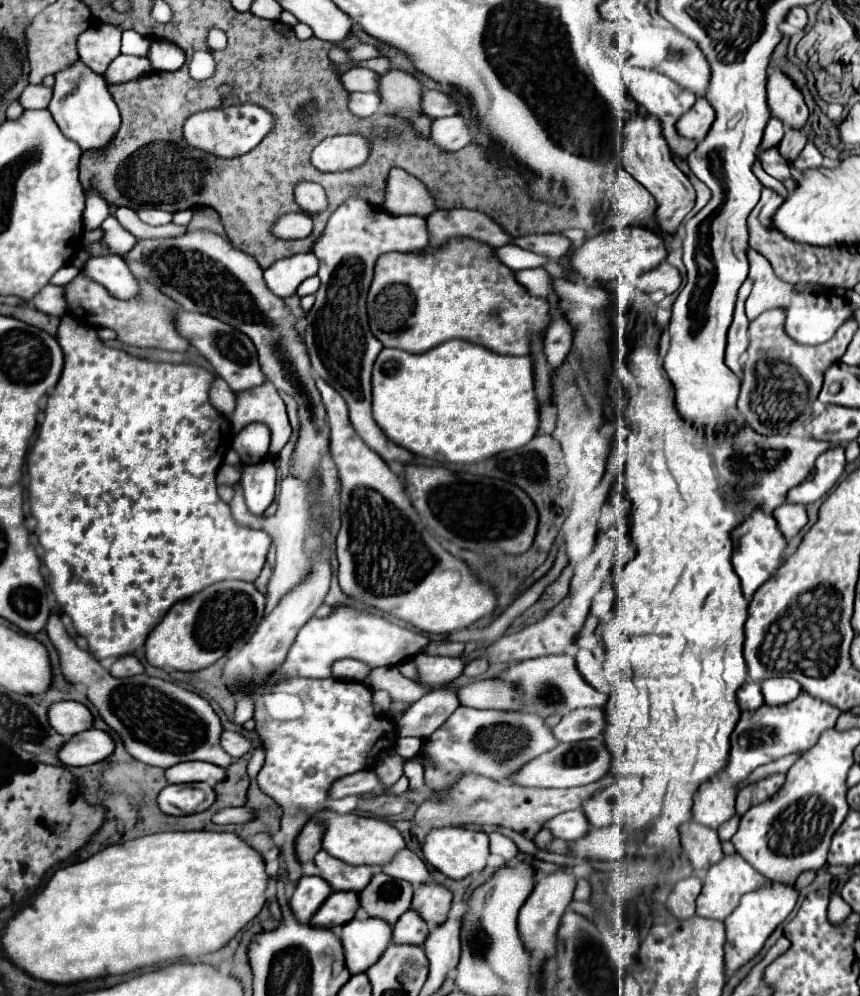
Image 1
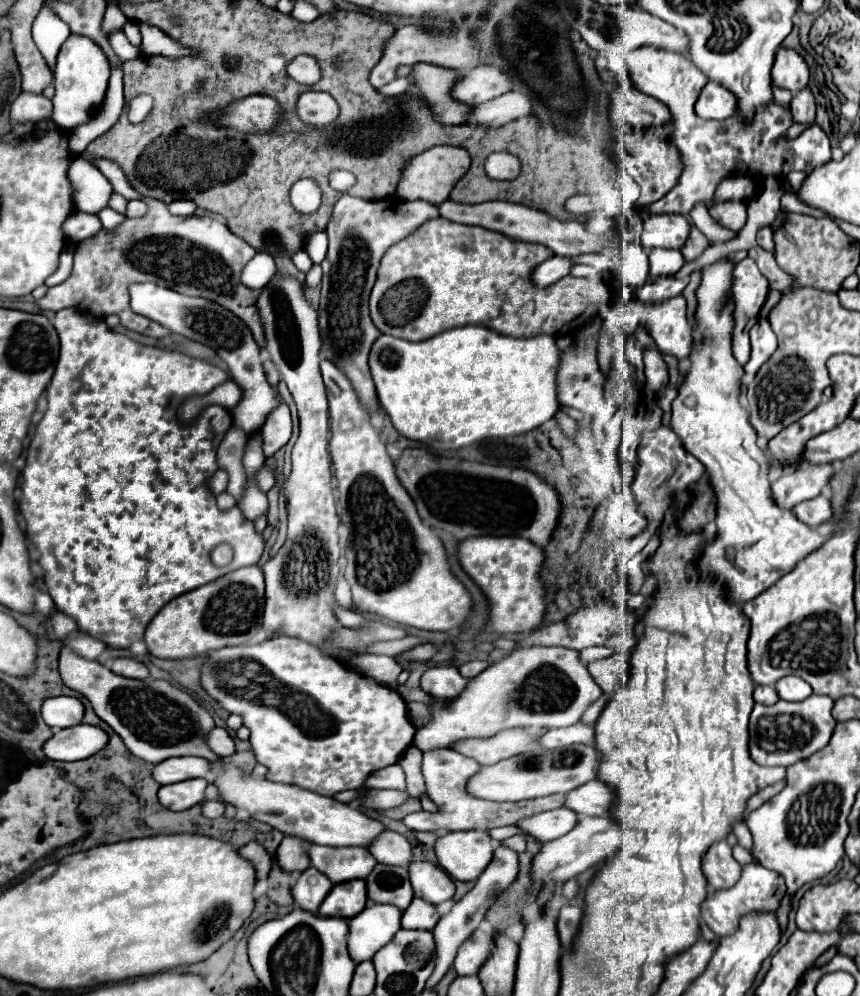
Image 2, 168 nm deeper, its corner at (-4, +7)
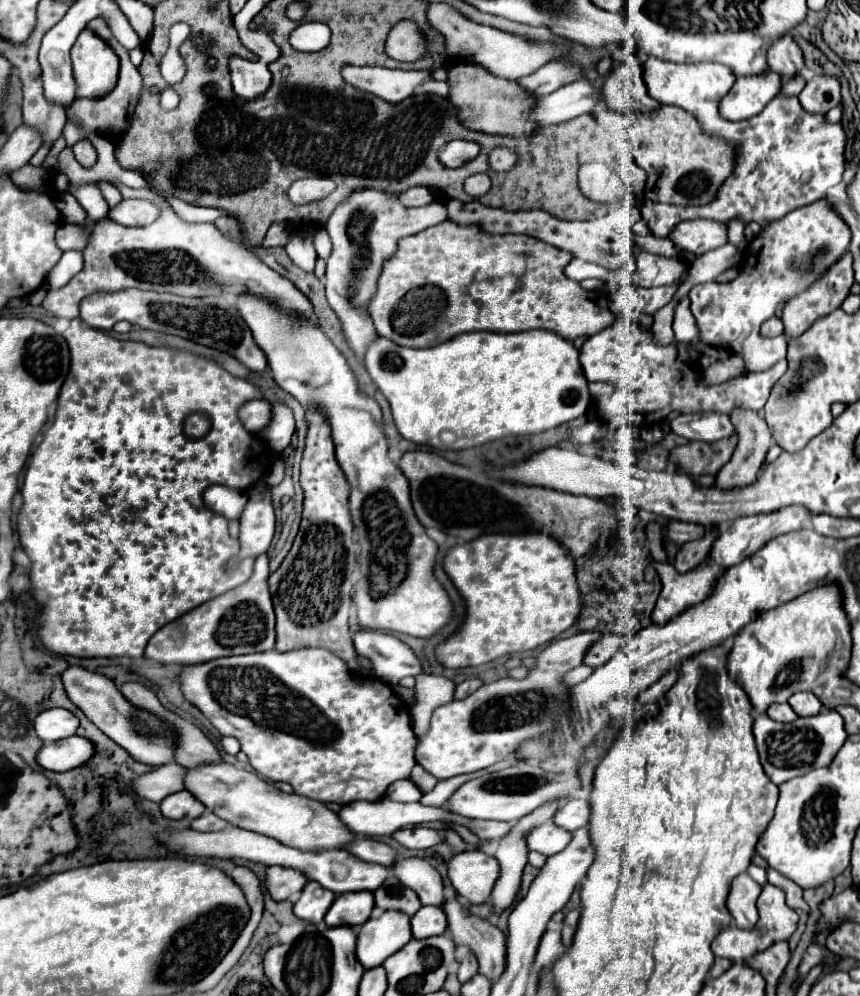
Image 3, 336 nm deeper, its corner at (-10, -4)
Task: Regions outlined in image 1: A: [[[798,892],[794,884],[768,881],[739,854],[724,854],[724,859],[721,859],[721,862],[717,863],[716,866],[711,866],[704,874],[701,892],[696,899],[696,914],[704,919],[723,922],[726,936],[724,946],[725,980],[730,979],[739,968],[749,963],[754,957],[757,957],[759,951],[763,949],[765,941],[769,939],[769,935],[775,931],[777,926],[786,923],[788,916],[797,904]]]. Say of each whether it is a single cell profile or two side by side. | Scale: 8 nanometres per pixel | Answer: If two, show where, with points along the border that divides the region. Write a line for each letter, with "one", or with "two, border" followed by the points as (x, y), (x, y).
A: two, border (769, 881), (756, 890), (747, 892), (724, 919), (724, 922)

